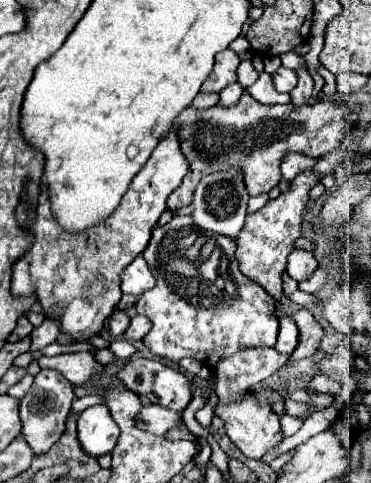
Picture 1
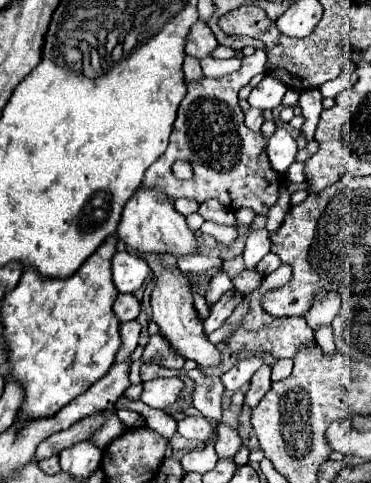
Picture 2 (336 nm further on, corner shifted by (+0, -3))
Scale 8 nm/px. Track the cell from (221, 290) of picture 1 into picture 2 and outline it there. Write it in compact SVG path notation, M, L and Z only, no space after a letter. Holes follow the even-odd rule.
M139 188L125 204L117 234L125 242L127 252L139 258L145 254L157 254L157 256L169 254L179 260L181 256L197 254L197 248L199 248L197 236L187 226L185 216L179 214L171 204L167 204L167 200L159 200L155 192L143 192L143 188Z

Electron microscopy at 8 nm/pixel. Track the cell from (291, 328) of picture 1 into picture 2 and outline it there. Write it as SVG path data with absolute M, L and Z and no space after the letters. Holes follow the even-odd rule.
M249 356L249 358L243 358L241 362L237 362L229 372L225 372L221 376L223 384L227 390L233 390L237 392L243 384L247 384L251 380L251 376L263 366L263 360L257 358L257 356Z

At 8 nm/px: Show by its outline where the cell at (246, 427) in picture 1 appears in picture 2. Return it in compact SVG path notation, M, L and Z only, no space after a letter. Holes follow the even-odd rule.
M155 254L145 256L149 262L153 274L155 274L155 290L151 294L151 308L153 308L153 322L159 326L159 332L163 338L171 342L171 346L185 358L193 360L199 368L215 368L221 364L221 352L215 344L209 342L207 334L203 332L203 322L199 318L199 312L193 304L193 294L189 288L187 278L177 270L175 258L163 256L163 260Z

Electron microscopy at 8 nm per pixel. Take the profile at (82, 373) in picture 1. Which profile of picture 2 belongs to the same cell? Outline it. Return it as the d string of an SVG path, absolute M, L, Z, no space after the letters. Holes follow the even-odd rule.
M155 378L143 382L141 402L145 402L151 408L165 410L177 400L181 390L183 390L183 382L179 378Z

